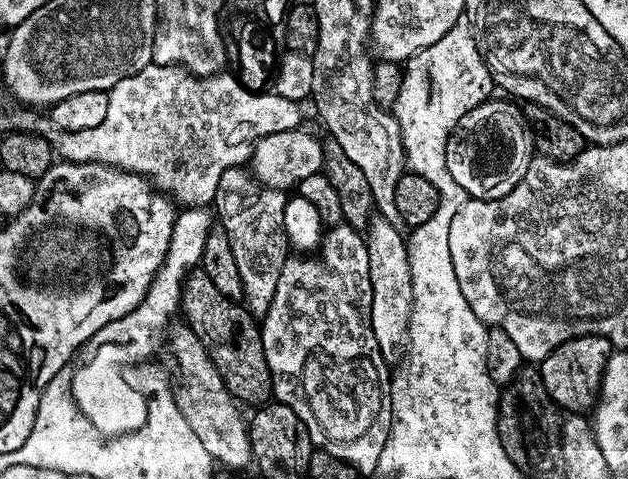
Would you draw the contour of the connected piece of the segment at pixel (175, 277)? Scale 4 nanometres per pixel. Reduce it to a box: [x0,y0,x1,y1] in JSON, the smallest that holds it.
[70,207,212,437]

